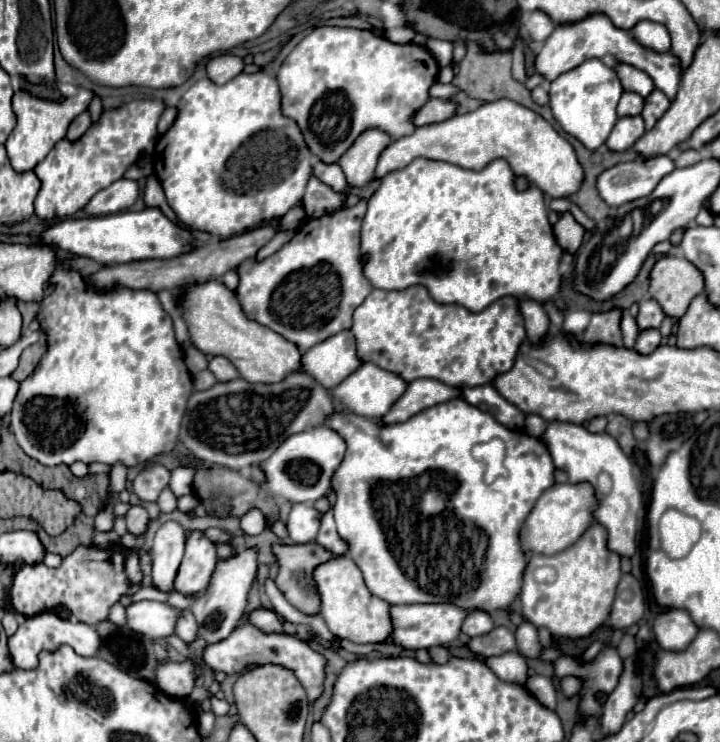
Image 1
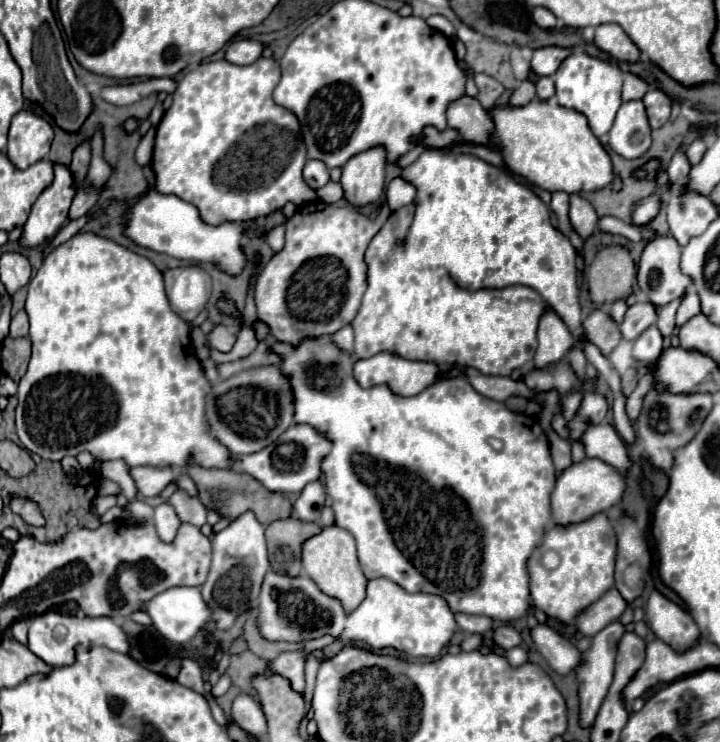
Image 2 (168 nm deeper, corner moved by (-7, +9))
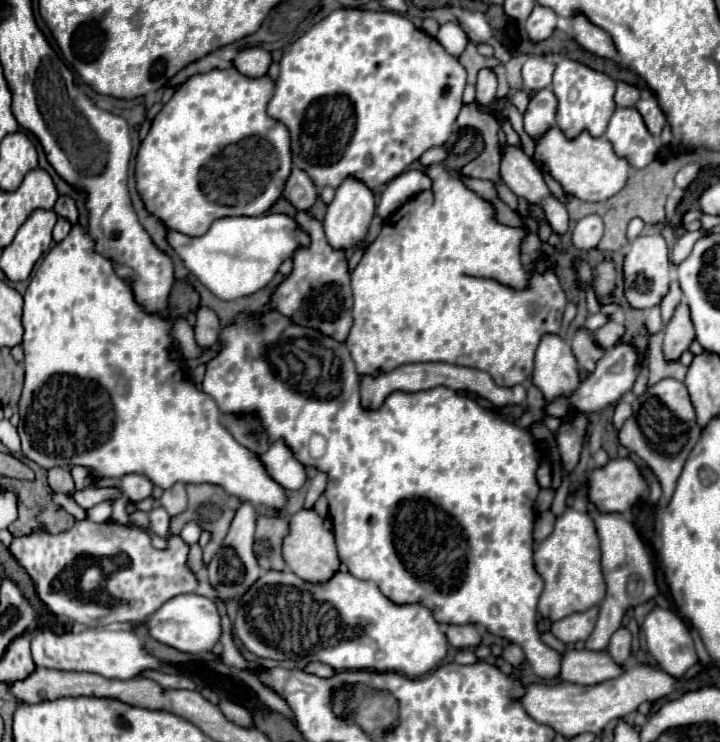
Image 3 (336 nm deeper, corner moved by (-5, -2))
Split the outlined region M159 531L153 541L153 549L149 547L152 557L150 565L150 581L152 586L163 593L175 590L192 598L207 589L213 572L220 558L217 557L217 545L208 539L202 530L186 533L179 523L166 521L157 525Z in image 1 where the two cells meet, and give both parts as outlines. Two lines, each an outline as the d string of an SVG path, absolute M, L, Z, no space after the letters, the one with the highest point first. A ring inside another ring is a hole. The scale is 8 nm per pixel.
M166 521L157 527L159 531L155 535L153 549L149 547L152 557L150 581L155 589L173 593L176 590L177 572L185 554L187 533L174 521Z
M202 530L187 533L185 554L177 572L176 591L192 598L207 589L217 567L217 545Z

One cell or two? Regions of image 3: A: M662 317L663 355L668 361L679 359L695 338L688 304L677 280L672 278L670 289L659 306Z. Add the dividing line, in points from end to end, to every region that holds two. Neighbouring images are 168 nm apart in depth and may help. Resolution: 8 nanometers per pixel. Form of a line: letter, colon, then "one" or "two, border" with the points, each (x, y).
A: two, border (683, 301), (674, 309), (670, 320), (664, 327)

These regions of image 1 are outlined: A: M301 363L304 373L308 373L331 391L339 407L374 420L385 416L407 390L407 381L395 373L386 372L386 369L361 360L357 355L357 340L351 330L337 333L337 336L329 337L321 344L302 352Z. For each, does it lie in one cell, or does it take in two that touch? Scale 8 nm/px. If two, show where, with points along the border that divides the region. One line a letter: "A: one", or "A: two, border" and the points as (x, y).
A: two, border (364, 362), (347, 376), (330, 390)

